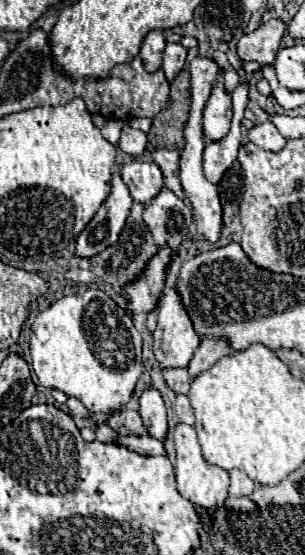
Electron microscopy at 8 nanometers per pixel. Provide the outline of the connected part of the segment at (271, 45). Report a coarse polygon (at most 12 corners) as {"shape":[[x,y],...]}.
{"shape":[[263,22],[237,42],[243,62],[273,64],[285,24]]}

